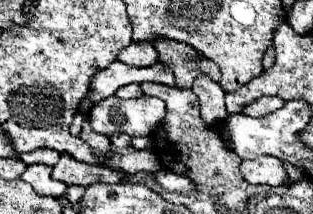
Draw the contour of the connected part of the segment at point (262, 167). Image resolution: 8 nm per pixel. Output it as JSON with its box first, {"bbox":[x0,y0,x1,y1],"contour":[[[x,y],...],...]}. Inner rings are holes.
{"bbox":[240,156,290,186],"contour":[[[272,156],[242,160],[240,172],[242,172],[244,180],[250,180],[250,184],[266,184],[266,186],[290,184],[290,176],[284,168],[284,162],[278,158],[272,158]]]}

